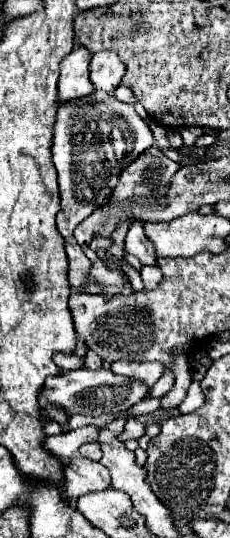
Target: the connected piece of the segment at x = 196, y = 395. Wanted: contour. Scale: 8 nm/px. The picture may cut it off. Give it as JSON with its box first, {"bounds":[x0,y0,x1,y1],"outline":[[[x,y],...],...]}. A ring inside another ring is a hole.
{"bounds":[177,381,203,413],"outline":[[[193,381],[191,387],[189,387],[189,391],[187,391],[185,401],[177,407],[177,411],[179,411],[179,413],[191,413],[191,411],[199,409],[201,405],[203,405],[203,391],[201,391],[199,383]]]}

